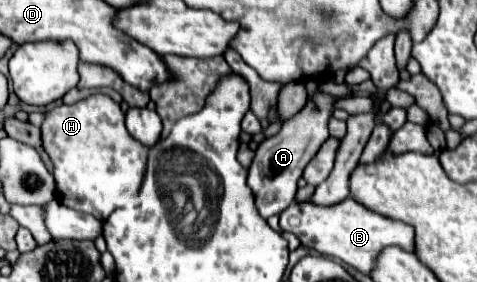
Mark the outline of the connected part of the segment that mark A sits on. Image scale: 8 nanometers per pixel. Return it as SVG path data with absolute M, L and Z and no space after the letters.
M316 89L312 93L312 99L292 119L282 123L280 133L264 139L258 145L254 161L248 169L248 185L256 197L256 209L264 219L282 213L294 201L296 183L302 177L304 167L308 165L308 161L316 155L320 145L330 135L328 133L328 121L332 117L336 101L338 99L334 95Z

